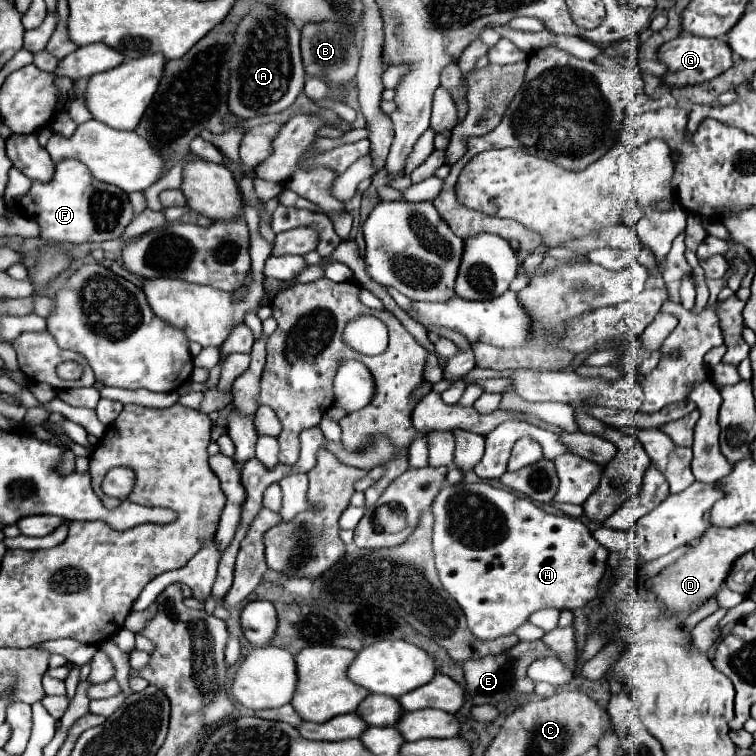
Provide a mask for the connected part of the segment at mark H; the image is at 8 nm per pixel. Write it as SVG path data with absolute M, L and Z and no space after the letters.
M479 481L479 483L459 483L459 485L449 485L445 483L443 489L439 491L439 497L435 497L435 507L431 507L431 513L435 517L435 525L433 525L433 551L435 551L435 565L437 565L437 571L439 571L439 579L445 587L445 591L461 605L465 617L467 617L467 625L469 625L469 631L479 639L479 641L493 641L497 637L503 637L503 635L511 635L519 625L523 625L537 609L545 609L545 607L553 607L553 609L569 609L569 611L575 611L575 609L581 609L581 607L587 607L597 595L599 595L599 583L605 575L605 567L607 567L607 555L609 551L599 545L591 531L587 529L585 523L581 523L579 519L575 517L569 517L569 515L553 515L553 513L547 513L543 511L541 507L537 507L531 499L523 499L523 497L515 497L511 491L505 491L505 489L495 489L491 487L489 483L485 481Z

